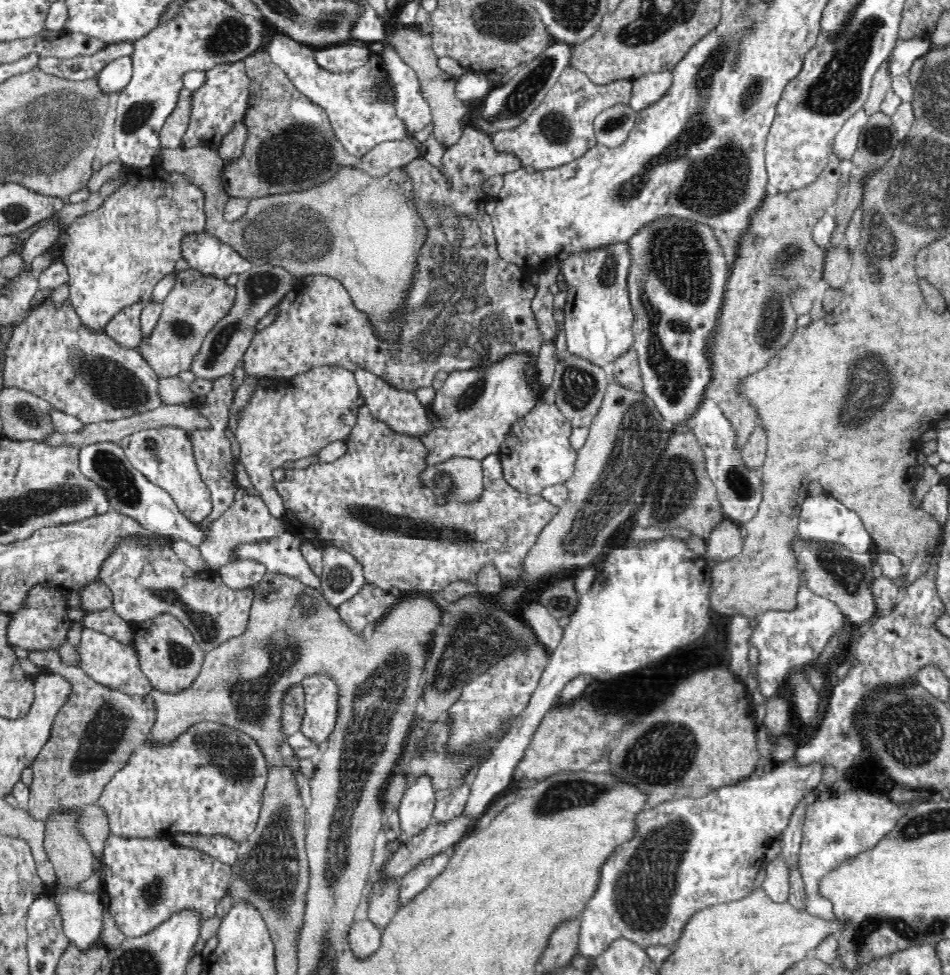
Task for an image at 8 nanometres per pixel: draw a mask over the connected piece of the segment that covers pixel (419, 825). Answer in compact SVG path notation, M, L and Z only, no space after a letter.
M422 776L414 786L410 786L397 809L402 838L417 836L428 828L434 818L436 802L438 798L426 776Z

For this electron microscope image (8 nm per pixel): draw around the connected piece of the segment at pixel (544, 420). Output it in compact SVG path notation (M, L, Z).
M537 404L526 416L519 418L508 432L499 450L504 478L522 494L541 494L542 489L554 484L565 484L572 476L577 450L570 446L572 423L555 405Z

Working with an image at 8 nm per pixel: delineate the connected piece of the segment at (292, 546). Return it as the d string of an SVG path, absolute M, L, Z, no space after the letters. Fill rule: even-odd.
M282 532L264 542L238 544L232 551L240 560L255 560L270 570L288 573L302 584L319 589L321 579L312 573L312 569L300 553L300 546L297 535Z

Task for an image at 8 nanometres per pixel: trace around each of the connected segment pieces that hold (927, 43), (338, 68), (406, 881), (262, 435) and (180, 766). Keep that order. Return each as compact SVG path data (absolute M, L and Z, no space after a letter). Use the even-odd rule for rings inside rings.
M916 36L910 40L898 39L889 58L889 76L908 73L913 62L934 48L930 36Z
M332 44L332 48L326 48L316 52L316 63L330 73L348 74L366 66L370 54L364 48L352 48L352 46L338 46Z
M450 851L435 854L404 875L400 882L398 906L420 894L420 891L423 891L434 878L437 878L447 866L448 858L450 858Z
M322 365L296 374L294 378L282 380L279 385L266 389L260 387L252 392L246 408L241 410L237 418L235 436L240 445L241 462L248 471L253 488L264 493L262 499L270 514L278 518L285 514L282 499L273 495L272 470L282 467L286 462L296 462L314 455L324 446L346 438L346 434L350 434L350 426L354 426L358 410L358 390L354 373L341 367Z
M205 723L166 746L159 746L149 737L142 746L132 747L125 763L107 780L94 807L104 813L110 832L125 838L168 839L169 834L184 833L230 837L241 844L258 823L267 772L265 756L251 736L225 724Z

